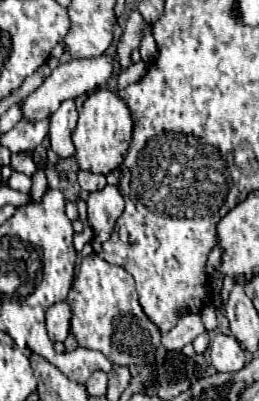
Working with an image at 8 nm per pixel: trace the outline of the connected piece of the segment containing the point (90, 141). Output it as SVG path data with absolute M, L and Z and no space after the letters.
M97 89L85 99L79 111L77 129L73 133L73 143L77 149L75 157L79 163L79 169L91 171L91 173L103 173L103 175L111 173L123 163L127 149L131 145L131 135L133 135L133 119L127 103L109 89Z

